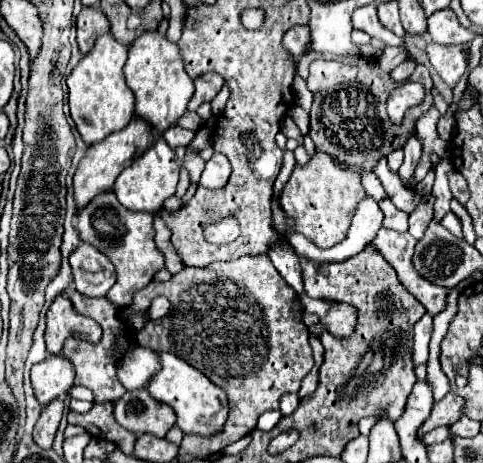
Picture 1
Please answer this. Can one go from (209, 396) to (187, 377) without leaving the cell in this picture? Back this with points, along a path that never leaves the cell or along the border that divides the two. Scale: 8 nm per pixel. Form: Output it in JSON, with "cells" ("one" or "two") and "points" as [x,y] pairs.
{"cells":"one","points":[[198,388]]}

